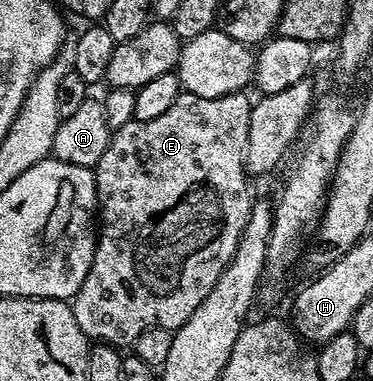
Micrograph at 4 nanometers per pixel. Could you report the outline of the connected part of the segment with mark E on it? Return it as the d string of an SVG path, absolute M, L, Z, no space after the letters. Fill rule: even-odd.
M181 91L180 97L158 118L150 118L150 122L142 122L132 119L126 122L126 126L115 129L112 140L106 146L106 154L98 158L96 167L96 206L98 209L98 235L96 237L96 249L94 250L94 262L78 290L78 294L72 297L72 313L78 318L78 326L88 337L89 341L113 346L135 345L137 338L151 328L166 328L175 330L181 328L202 306L202 298L214 290L214 284L218 278L222 278L222 272L228 268L228 264L234 258L234 250L242 238L242 230L246 230L246 222L250 218L250 210L254 203L254 195L248 189L250 177L246 171L246 146L250 138L250 114L253 101L247 100L244 92L226 94L222 98L198 98L198 94L190 94Z

